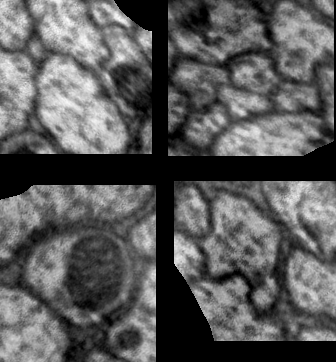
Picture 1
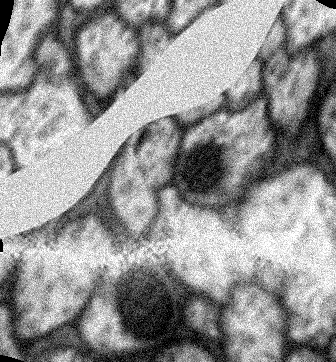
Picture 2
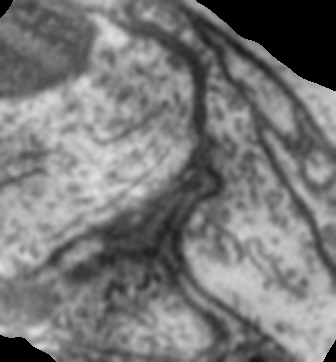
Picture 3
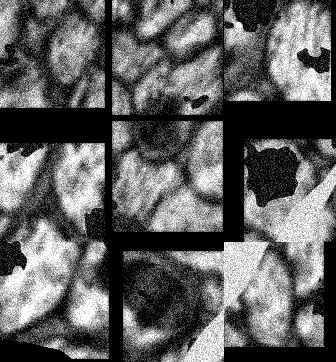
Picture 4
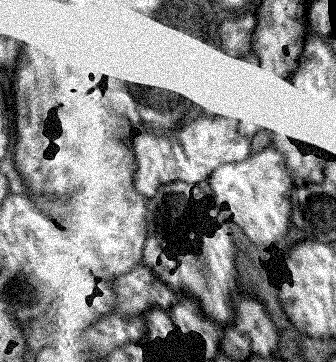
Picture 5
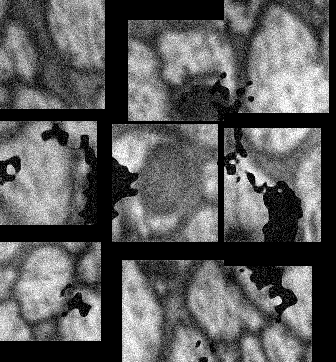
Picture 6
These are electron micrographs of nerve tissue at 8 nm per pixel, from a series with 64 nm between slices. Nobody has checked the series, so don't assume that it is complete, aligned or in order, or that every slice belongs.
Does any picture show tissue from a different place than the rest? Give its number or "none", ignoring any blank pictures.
3

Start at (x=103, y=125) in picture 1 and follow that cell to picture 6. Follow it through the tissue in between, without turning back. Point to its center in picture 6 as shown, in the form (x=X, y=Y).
(x=34, y=179)

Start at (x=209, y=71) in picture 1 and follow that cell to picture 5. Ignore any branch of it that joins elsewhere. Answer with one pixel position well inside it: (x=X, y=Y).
(x=140, y=289)

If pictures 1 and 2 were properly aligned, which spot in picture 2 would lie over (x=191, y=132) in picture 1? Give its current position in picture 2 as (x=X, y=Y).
(x=127, y=6)

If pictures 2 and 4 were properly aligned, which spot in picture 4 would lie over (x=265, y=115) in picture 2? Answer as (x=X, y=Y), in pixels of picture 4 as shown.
(x=215, y=64)

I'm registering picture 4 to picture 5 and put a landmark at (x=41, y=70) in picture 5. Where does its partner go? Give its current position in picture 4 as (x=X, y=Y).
(x=12, y=301)

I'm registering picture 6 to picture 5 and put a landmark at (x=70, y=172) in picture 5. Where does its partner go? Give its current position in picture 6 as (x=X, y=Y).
(x=284, y=134)

